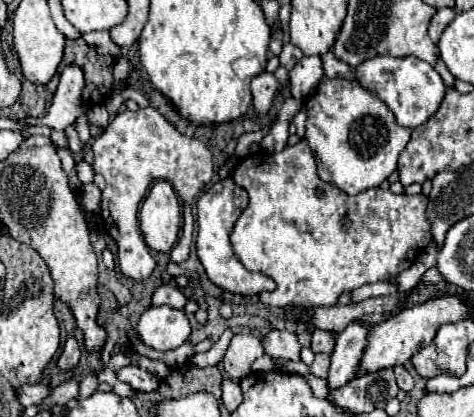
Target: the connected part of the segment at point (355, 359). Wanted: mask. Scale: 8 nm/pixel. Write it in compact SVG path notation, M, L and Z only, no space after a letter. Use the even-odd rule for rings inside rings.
M362 320L350 322L336 338L336 346L332 352L332 364L328 372L328 386L340 388L350 378L356 376L360 368L362 354L366 350L366 338L370 332L370 324Z

